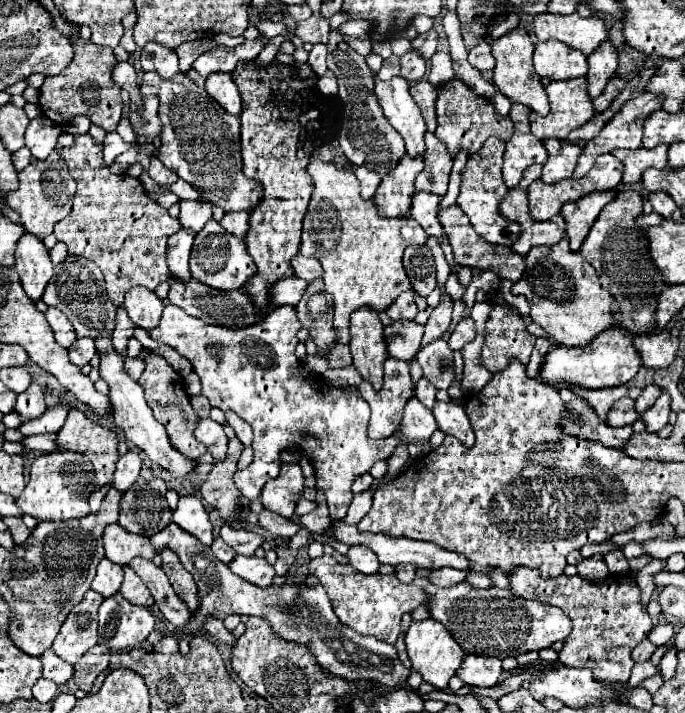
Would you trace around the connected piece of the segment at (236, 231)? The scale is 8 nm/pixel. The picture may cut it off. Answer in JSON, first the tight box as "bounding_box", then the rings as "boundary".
{"bounding_box":[219,212,249,240],"boundary":[[[247,212],[225,214],[219,224],[221,224],[229,234],[237,236],[239,240],[245,240],[245,234],[247,234],[247,230],[249,230],[249,214],[247,214]]]}

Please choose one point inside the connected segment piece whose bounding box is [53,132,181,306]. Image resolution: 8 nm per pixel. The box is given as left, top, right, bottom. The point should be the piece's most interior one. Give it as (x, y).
(114, 223)

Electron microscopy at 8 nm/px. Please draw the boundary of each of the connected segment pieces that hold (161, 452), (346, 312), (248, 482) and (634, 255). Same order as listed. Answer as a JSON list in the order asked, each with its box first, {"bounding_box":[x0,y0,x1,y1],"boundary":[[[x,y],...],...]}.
[{"bounding_box":[95,334,197,478],"boundary":[[[105,334],[105,336],[97,338],[95,346],[97,346],[99,354],[101,354],[101,378],[109,384],[109,400],[111,400],[111,404],[113,404],[113,424],[115,424],[119,430],[123,430],[125,438],[127,438],[137,450],[145,452],[145,456],[147,456],[155,466],[167,470],[173,478],[185,478],[185,476],[189,476],[189,474],[195,470],[197,462],[191,462],[189,458],[185,458],[183,454],[179,454],[179,452],[173,448],[173,444],[171,444],[169,438],[167,438],[165,426],[159,424],[159,422],[153,418],[153,412],[149,410],[149,406],[147,406],[147,402],[145,402],[145,396],[143,396],[141,386],[125,374],[125,370],[123,370],[125,358],[119,356],[119,354],[113,350],[113,346],[111,346],[111,334]]]},{"bounding_box":[299,158,427,344],"boundary":[[[311,158],[307,172],[313,178],[315,190],[311,194],[309,210],[303,218],[303,238],[301,238],[299,252],[305,256],[313,256],[321,262],[321,266],[323,266],[321,280],[325,284],[325,292],[333,300],[333,312],[335,312],[333,328],[337,330],[337,342],[347,344],[351,312],[355,312],[363,306],[367,306],[375,312],[385,312],[401,292],[409,290],[409,278],[407,278],[403,262],[401,262],[403,250],[411,244],[425,244],[427,234],[413,218],[381,218],[377,214],[373,200],[363,200],[359,196],[359,180],[355,178],[355,174],[351,170],[341,172],[333,164],[325,164],[323,160]]]},{"bounding_box":[149,306,437,520],"boundary":[[[165,306],[161,322],[157,328],[153,328],[149,334],[153,340],[161,340],[169,346],[173,346],[183,358],[187,358],[195,370],[195,374],[201,380],[203,386],[203,396],[209,400],[213,408],[221,408],[223,412],[235,412],[241,420],[251,424],[253,428],[253,462],[241,470],[235,472],[235,486],[239,488],[241,496],[255,500],[259,498],[263,486],[267,480],[277,478],[281,470],[281,458],[279,454],[285,448],[297,446],[301,452],[311,460],[317,476],[317,488],[321,488],[327,496],[329,512],[333,520],[341,520],[347,514],[347,508],[353,500],[351,484],[357,476],[369,472],[369,468],[379,462],[387,460],[395,446],[405,440],[405,442],[419,442],[419,440],[429,440],[431,434],[437,430],[437,422],[425,406],[417,398],[411,398],[405,406],[405,416],[399,426],[399,430],[385,440],[371,440],[367,436],[367,422],[369,422],[369,408],[367,402],[361,398],[359,390],[355,386],[347,388],[335,388],[329,384],[323,376],[315,376],[307,372],[301,362],[295,356],[295,346],[297,346],[297,332],[301,328],[301,322],[297,320],[295,308],[291,306],[281,306],[271,310],[265,316],[265,322],[259,322],[257,326],[245,326],[241,330],[225,328],[225,326],[209,326],[203,324],[199,318],[187,316],[183,310],[177,306]]]},{"bounding_box":[579,192,665,334],"boundary":[[[617,192],[615,200],[609,202],[597,216],[597,222],[593,224],[589,236],[579,250],[587,258],[587,262],[599,272],[601,286],[617,300],[619,322],[625,326],[625,330],[631,330],[633,334],[647,334],[649,330],[653,330],[657,298],[665,286],[661,272],[649,258],[645,230],[637,226],[637,216],[641,212],[643,198],[639,192]]]}]

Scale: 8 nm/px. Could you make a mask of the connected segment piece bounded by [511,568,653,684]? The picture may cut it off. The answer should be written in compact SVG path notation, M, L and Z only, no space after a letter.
M517 568L511 572L511 590L527 600L539 600L561 608L573 624L569 638L559 652L559 662L571 668L591 668L597 682L621 682L625 684L631 676L633 660L631 650L647 638L653 628L653 620L645 606L641 606L641 592L633 576L611 574L605 582L589 582L579 574L567 578L565 574L557 578L543 580L537 570Z

